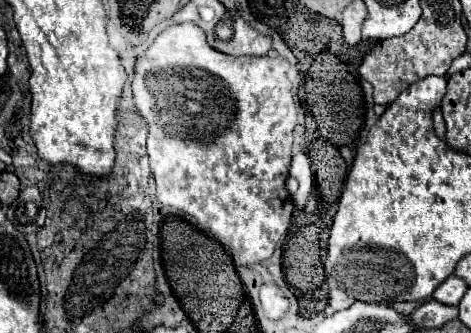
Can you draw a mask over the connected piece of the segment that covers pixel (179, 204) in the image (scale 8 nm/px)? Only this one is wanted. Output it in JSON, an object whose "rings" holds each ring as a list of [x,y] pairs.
{"rings":[[[192,22],[174,24],[174,26],[168,26],[166,30],[162,30],[156,36],[156,40],[152,42],[152,46],[146,50],[146,54],[136,62],[136,78],[132,82],[132,92],[134,92],[136,110],[150,126],[148,156],[150,156],[150,168],[154,168],[152,174],[156,180],[158,202],[164,206],[176,208],[182,214],[182,218],[186,218],[190,224],[194,224],[198,230],[202,230],[206,236],[220,242],[232,254],[234,262],[240,266],[246,266],[246,268],[260,264],[274,254],[278,240],[290,228],[288,222],[292,220],[292,212],[294,212],[292,198],[288,196],[288,192],[284,188],[284,182],[288,178],[290,160],[292,160],[292,130],[296,126],[296,104],[294,104],[294,96],[292,96],[292,84],[286,74],[288,68],[290,68],[290,64],[280,56],[270,56],[270,54],[266,54],[266,56],[230,56],[230,54],[218,52],[218,50],[210,48],[204,30]]]}

